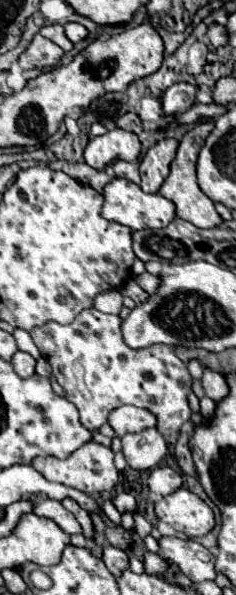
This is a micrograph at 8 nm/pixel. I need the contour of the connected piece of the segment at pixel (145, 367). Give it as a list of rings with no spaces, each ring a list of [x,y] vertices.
[[[86,308],[72,324],[48,322],[30,332],[38,350],[52,366],[52,374],[64,388],[66,398],[78,408],[80,422],[88,430],[98,430],[106,424],[112,408],[134,404],[156,416],[156,430],[168,444],[176,444],[178,430],[190,420],[188,392],[192,376],[186,364],[174,354],[172,346],[154,344],[132,350],[120,336],[122,320],[114,314],[104,314],[96,308]]]

